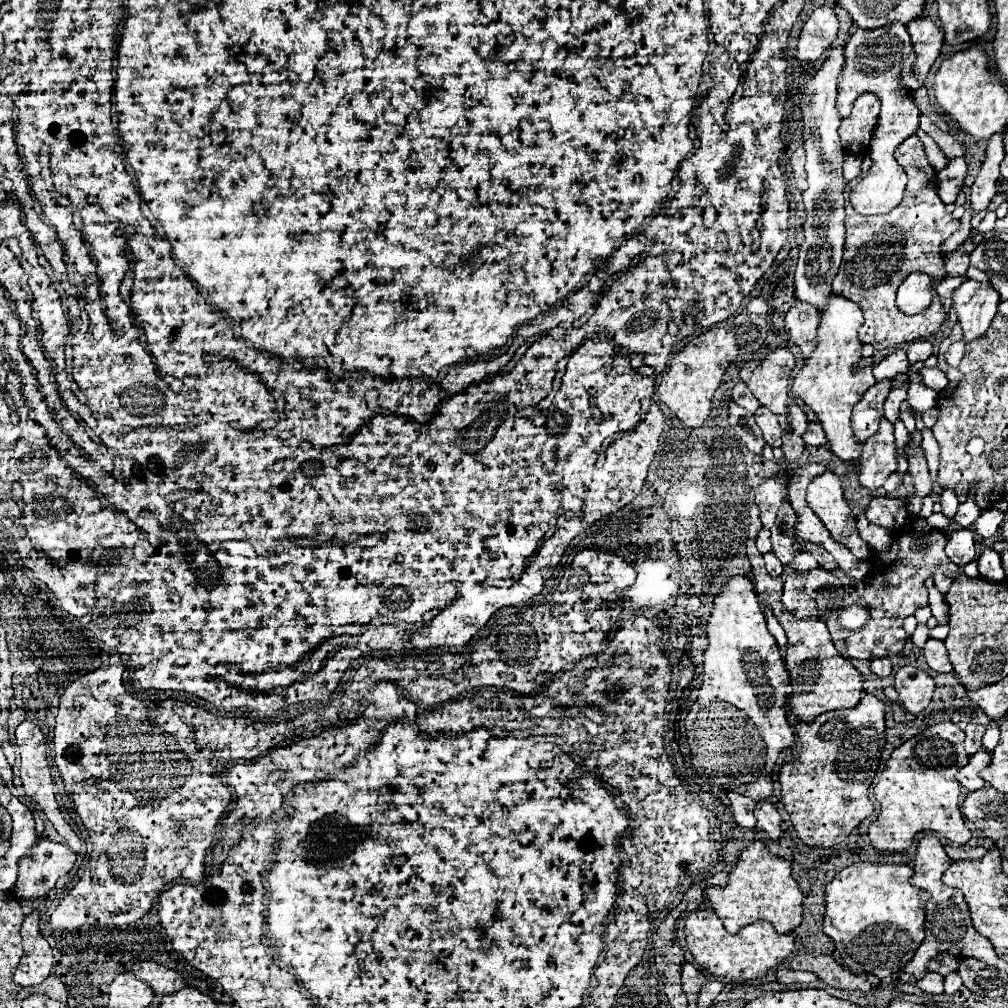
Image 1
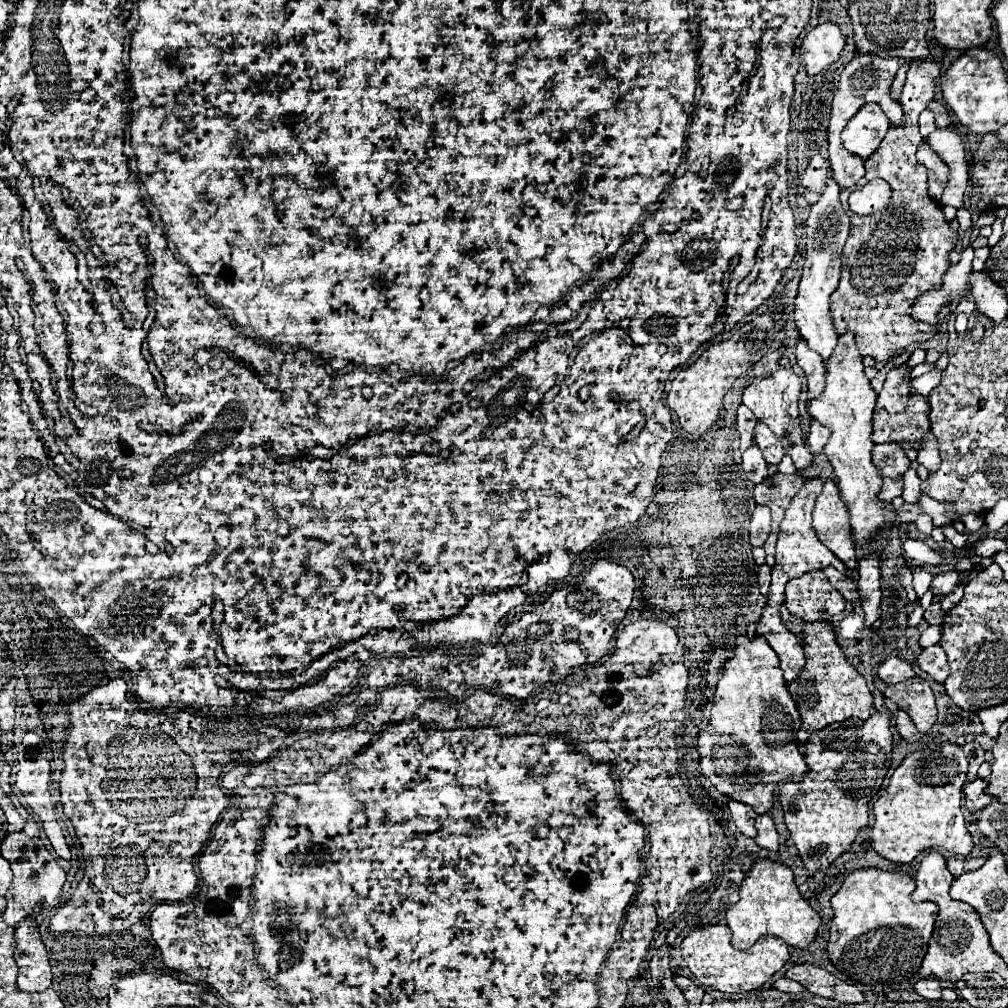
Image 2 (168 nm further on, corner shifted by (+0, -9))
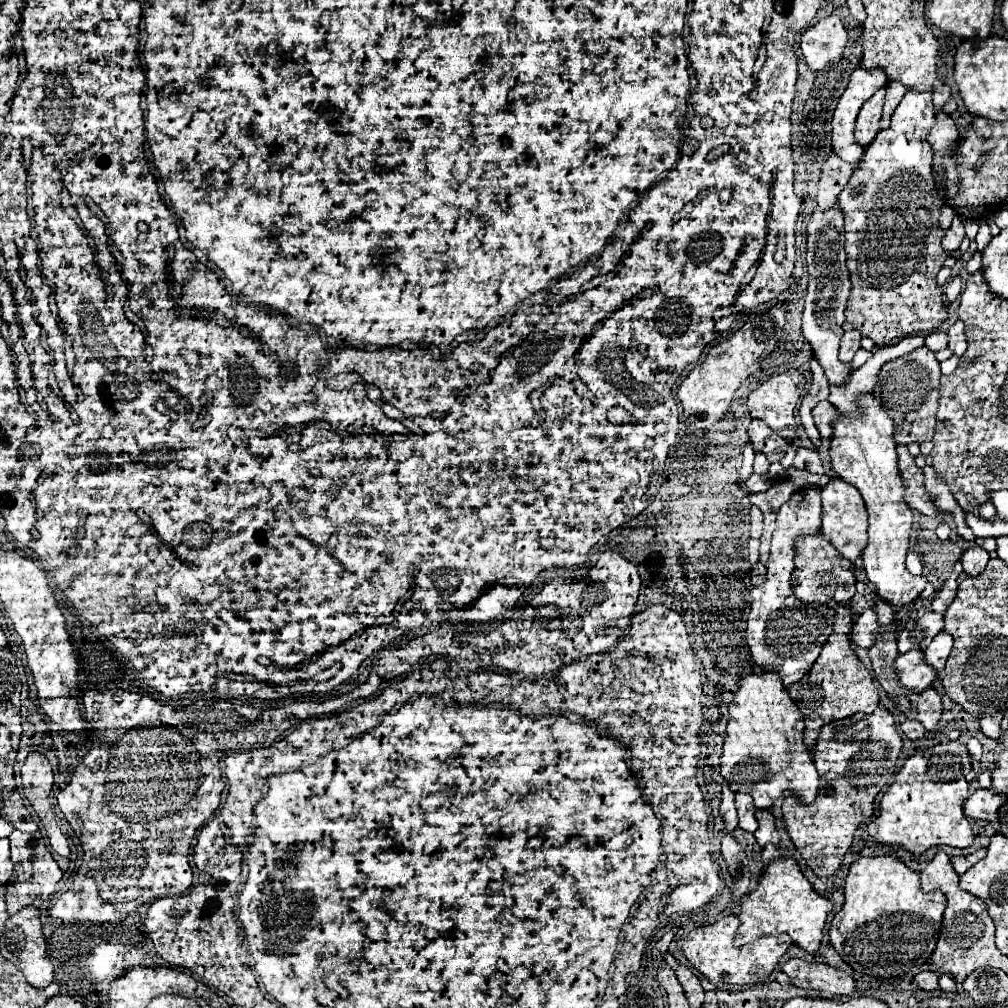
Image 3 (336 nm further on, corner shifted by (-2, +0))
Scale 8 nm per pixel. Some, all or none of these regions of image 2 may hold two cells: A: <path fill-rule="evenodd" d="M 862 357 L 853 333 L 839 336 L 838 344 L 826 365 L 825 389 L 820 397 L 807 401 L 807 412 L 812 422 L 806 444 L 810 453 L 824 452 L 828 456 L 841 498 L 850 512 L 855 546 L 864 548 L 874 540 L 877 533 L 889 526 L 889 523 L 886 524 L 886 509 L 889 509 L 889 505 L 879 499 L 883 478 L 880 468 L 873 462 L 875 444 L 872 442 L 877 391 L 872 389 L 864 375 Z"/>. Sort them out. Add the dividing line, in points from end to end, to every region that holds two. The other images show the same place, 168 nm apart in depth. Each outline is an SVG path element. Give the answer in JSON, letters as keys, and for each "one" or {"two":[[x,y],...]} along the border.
{"A":{"two":[[812,419],[817,420],[828,430],[828,438],[822,449],[823,451]]}}

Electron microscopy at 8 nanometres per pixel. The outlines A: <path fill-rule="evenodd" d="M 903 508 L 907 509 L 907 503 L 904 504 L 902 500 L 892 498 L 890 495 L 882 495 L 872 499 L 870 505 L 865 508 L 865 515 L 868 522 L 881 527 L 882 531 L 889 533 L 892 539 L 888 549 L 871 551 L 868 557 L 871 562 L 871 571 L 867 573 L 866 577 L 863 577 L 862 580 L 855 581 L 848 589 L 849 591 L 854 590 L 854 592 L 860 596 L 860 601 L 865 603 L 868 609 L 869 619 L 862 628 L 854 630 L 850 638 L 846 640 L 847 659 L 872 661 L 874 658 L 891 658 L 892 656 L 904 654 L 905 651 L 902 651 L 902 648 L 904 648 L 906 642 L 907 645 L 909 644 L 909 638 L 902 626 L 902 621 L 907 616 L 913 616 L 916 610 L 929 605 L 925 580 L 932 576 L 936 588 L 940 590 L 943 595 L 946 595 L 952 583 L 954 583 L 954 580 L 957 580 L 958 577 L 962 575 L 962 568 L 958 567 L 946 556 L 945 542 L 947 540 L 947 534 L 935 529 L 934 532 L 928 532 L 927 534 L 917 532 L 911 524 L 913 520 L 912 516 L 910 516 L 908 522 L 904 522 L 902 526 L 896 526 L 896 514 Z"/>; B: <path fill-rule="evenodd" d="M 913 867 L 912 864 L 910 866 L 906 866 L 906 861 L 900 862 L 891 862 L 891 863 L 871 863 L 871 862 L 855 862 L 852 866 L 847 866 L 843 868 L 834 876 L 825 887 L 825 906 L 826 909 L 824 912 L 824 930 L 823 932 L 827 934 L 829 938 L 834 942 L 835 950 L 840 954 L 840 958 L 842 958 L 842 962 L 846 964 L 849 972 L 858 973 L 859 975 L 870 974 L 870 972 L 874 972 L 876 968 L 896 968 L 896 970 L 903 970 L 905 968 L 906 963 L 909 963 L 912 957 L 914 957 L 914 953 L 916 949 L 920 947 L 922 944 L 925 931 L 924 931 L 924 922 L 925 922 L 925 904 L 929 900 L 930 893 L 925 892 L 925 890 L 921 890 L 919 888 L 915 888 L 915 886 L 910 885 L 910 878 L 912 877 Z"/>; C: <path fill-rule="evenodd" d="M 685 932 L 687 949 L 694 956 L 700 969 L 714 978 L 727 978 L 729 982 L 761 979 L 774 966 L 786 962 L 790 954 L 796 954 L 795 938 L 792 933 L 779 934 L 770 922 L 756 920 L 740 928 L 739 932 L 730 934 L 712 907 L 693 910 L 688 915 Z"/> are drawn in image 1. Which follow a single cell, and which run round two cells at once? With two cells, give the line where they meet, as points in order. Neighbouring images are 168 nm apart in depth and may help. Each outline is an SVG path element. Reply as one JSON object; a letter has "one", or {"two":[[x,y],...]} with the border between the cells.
{"A":"one","B":"one","C":"one"}

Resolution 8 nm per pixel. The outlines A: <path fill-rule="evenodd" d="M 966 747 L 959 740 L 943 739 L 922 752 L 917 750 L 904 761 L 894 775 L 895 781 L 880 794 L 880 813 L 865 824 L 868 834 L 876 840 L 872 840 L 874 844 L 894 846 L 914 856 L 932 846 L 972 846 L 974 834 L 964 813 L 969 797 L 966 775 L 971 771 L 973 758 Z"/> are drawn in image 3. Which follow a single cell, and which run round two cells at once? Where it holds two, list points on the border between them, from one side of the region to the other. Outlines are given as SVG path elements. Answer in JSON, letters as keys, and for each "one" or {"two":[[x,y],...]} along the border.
{"A":"one"}

